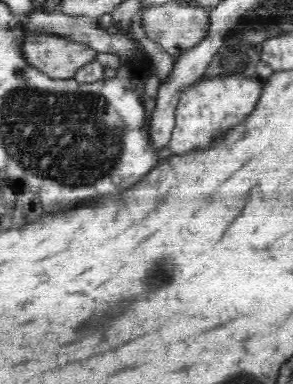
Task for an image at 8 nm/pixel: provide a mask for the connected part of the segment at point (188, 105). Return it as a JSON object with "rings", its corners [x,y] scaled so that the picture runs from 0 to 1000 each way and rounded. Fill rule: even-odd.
{"rings":[[[874,198],[693,201],[618,245],[597,289],[597,331],[573,375],[590,404],[635,404],[638,396],[706,391],[737,367],[761,362],[778,339],[819,323],[840,302],[870,289],[898,232],[898,211]]]}

